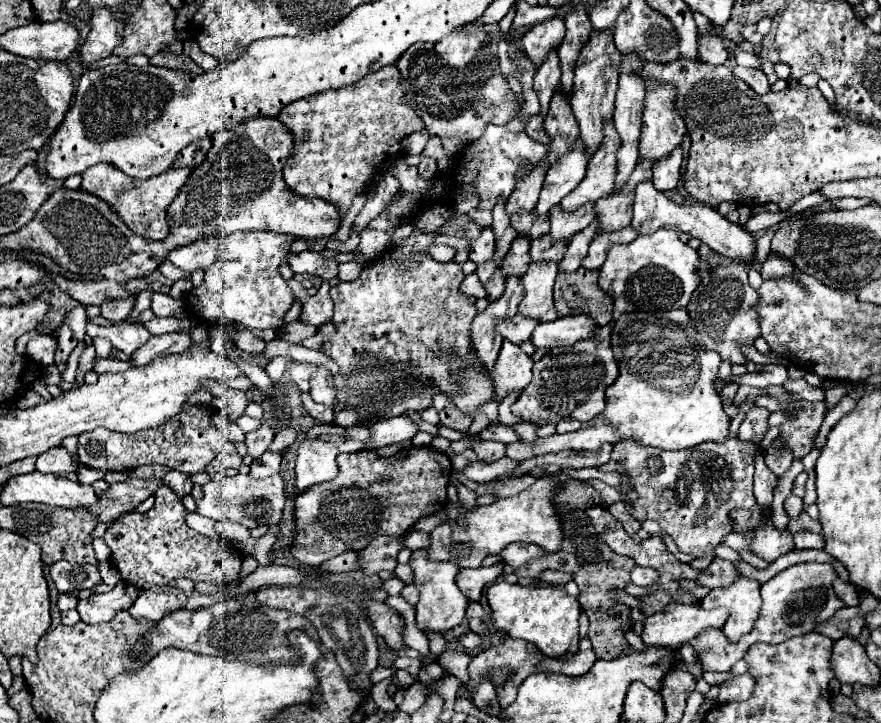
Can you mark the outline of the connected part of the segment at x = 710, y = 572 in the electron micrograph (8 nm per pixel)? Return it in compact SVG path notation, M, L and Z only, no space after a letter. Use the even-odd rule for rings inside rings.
M716 558L706 570L700 572L700 584L708 588L722 588L722 586L728 586L736 574L738 570L734 568L732 562Z

